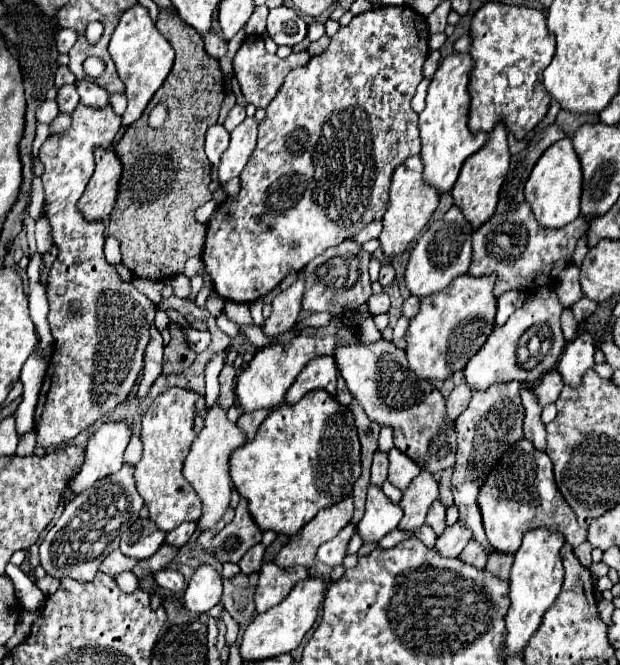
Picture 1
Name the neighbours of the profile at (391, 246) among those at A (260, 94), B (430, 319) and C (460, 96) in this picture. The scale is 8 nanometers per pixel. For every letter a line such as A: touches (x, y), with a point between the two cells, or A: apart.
A: apart
B: apart
C: touches (424, 178)

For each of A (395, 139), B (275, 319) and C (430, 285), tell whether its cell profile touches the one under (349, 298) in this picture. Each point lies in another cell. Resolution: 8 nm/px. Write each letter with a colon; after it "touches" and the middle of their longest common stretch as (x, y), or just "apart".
A: touches (326, 250)
B: touches (305, 284)
C: apart

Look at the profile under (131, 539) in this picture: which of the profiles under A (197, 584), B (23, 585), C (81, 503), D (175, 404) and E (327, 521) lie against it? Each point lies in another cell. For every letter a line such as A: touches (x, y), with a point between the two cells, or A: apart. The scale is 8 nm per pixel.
A: apart
B: apart
C: touches (122, 530)
D: touches (157, 525)
E: apart

